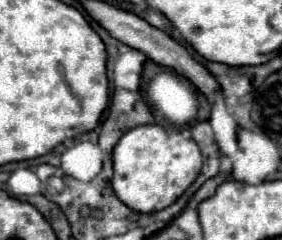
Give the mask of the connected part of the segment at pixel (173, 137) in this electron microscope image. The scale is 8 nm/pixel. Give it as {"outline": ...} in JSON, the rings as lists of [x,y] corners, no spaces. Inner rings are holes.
{"outline":[[[145,124],[141,128],[133,128],[129,132],[125,132],[125,136],[121,136],[121,140],[117,142],[115,150],[113,150],[113,190],[117,194],[117,198],[129,206],[135,212],[143,212],[143,214],[151,214],[151,212],[159,212],[167,206],[171,206],[199,176],[201,172],[201,152],[197,148],[197,144],[191,138],[185,138],[179,130],[165,130],[159,124]]]}

